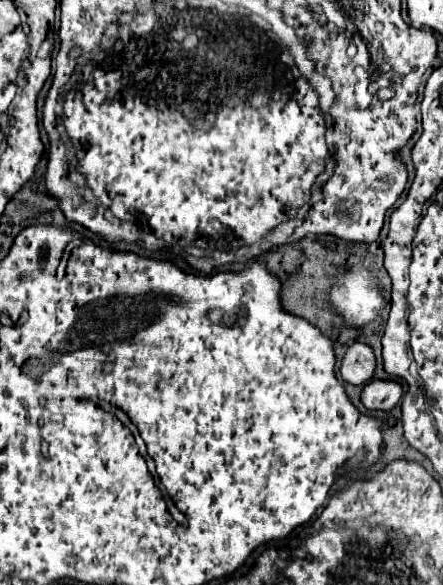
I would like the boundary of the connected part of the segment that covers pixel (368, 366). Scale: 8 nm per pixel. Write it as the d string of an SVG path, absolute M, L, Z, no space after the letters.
M353 343L341 363L341 375L345 381L353 385L361 385L363 381L367 383L373 373L375 373L375 355L373 349L365 343Z

